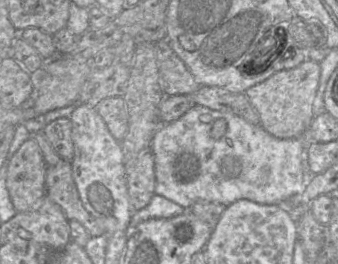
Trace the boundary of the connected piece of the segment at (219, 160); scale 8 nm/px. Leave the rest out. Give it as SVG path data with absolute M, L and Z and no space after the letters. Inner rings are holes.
M195 104L178 120L162 124L153 135L150 150L155 163L155 194L186 210L196 202L216 202L228 206L240 199L259 204L283 204L301 193L310 178L306 169L306 147L309 142L309 133L299 138L276 138L261 125L254 125L236 114ZM217 119L225 120L227 127L222 137L214 139L211 130Z

